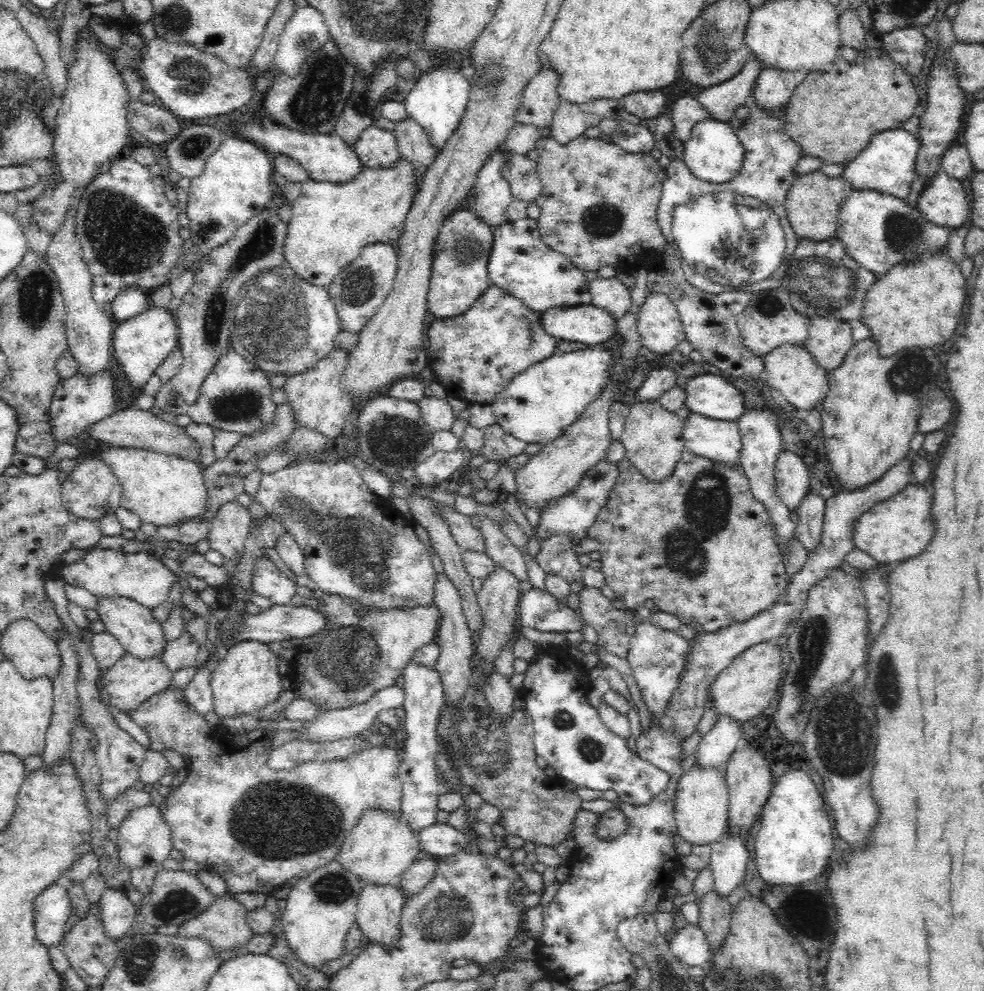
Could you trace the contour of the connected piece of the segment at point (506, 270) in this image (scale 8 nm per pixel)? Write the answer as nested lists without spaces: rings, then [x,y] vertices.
[[[525,217],[506,221],[493,229],[493,246],[487,269],[492,285],[511,293],[526,307],[538,313],[552,307],[591,304],[589,283],[582,269],[578,269],[568,257],[544,243],[534,219]]]

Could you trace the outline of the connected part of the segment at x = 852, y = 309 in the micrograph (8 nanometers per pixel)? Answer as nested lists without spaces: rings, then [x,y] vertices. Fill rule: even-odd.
[[[837,237],[827,241],[800,240],[785,269],[781,287],[789,294],[796,312],[807,318],[830,316],[846,322],[859,320],[868,289],[879,277],[856,264]]]

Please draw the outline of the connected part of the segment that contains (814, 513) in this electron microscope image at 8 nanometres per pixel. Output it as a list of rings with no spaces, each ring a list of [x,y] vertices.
[[[811,489],[810,494],[802,500],[802,504],[798,508],[797,513],[800,519],[796,523],[797,540],[807,553],[813,551],[820,541],[825,502],[816,491]]]

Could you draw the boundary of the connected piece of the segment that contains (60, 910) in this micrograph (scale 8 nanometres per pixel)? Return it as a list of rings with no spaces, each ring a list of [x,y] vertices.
[[[54,883],[34,900],[34,927],[38,941],[47,948],[60,945],[64,924],[71,914],[68,890]]]

